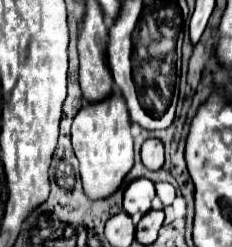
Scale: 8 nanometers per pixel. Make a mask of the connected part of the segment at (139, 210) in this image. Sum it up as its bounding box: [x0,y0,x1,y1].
[124,179,156,219]

